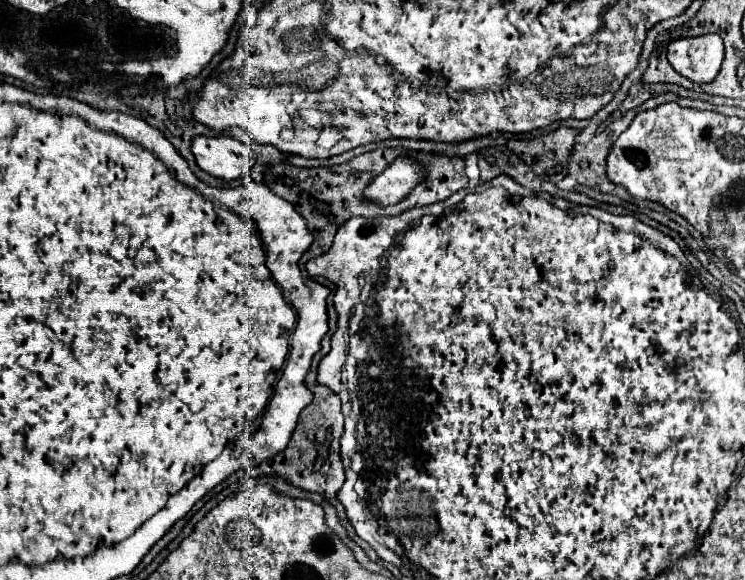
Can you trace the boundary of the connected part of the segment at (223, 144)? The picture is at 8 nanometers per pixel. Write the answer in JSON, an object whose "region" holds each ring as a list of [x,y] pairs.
{"region":[[[198,136],[192,142],[192,154],[204,172],[222,180],[236,180],[254,164],[254,152],[230,136]]]}

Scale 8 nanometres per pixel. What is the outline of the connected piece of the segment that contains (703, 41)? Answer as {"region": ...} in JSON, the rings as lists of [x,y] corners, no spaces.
{"region":[[[718,34],[678,38],[668,44],[672,68],[696,84],[712,82],[724,60],[724,44]]]}

